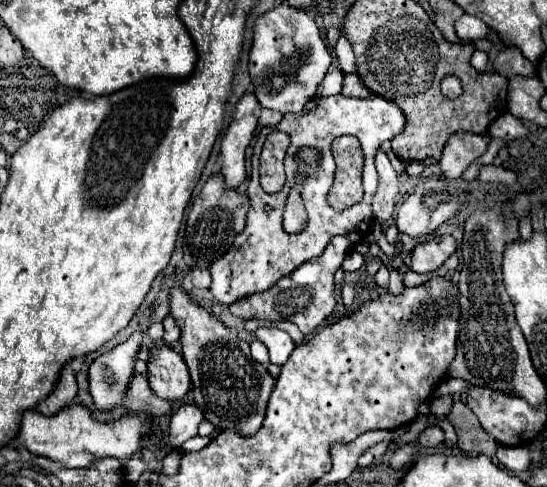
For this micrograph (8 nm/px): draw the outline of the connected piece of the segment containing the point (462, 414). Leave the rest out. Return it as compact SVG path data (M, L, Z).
M463 401L453 403L449 421L457 431L457 437L459 437L457 445L461 447L461 451L469 455L475 455L475 453L487 453L489 457L495 455L497 441L481 427L475 413Z

